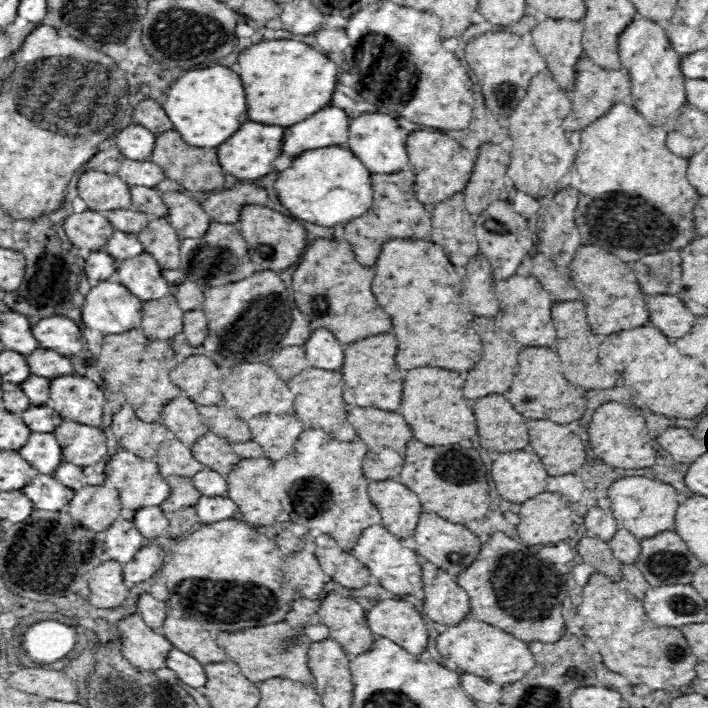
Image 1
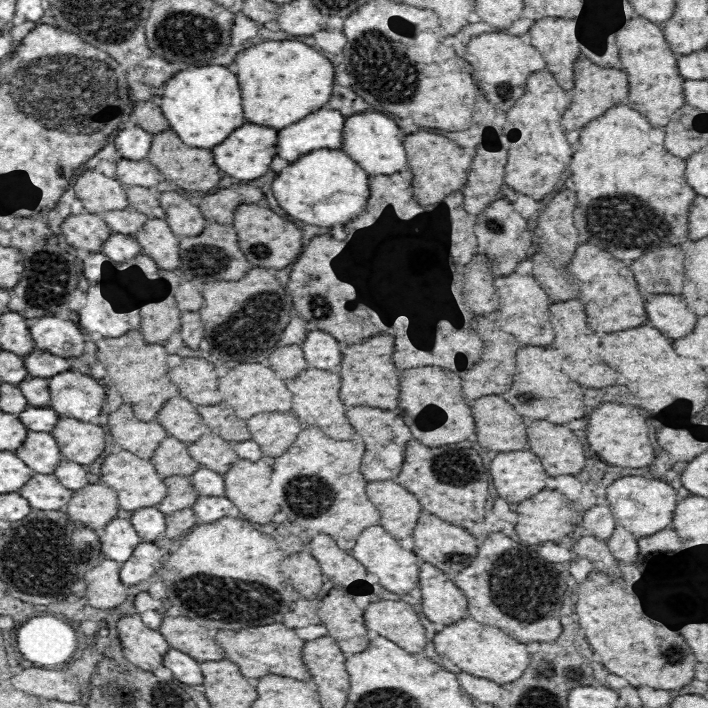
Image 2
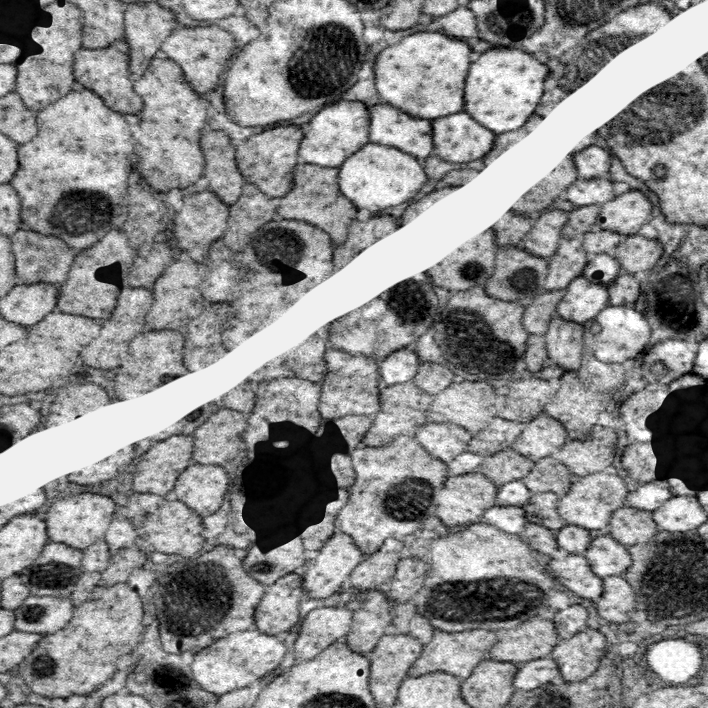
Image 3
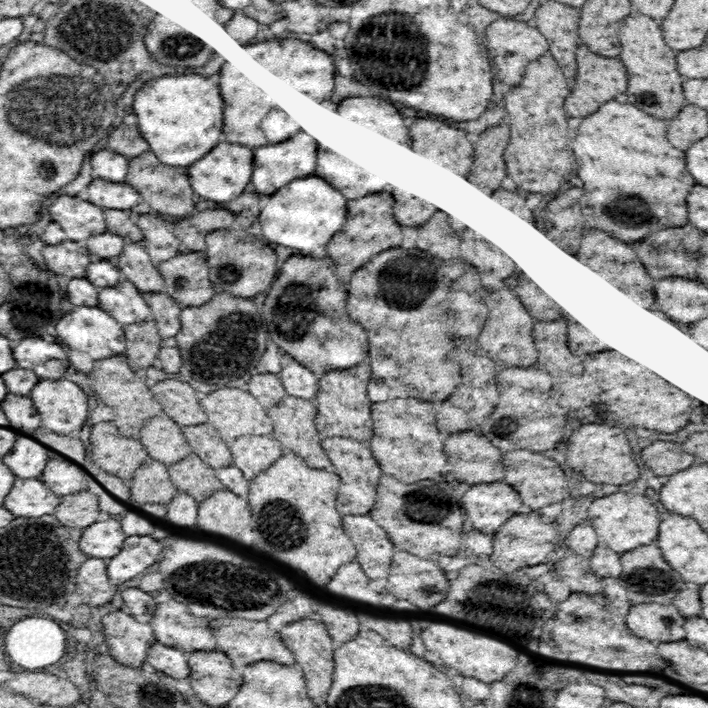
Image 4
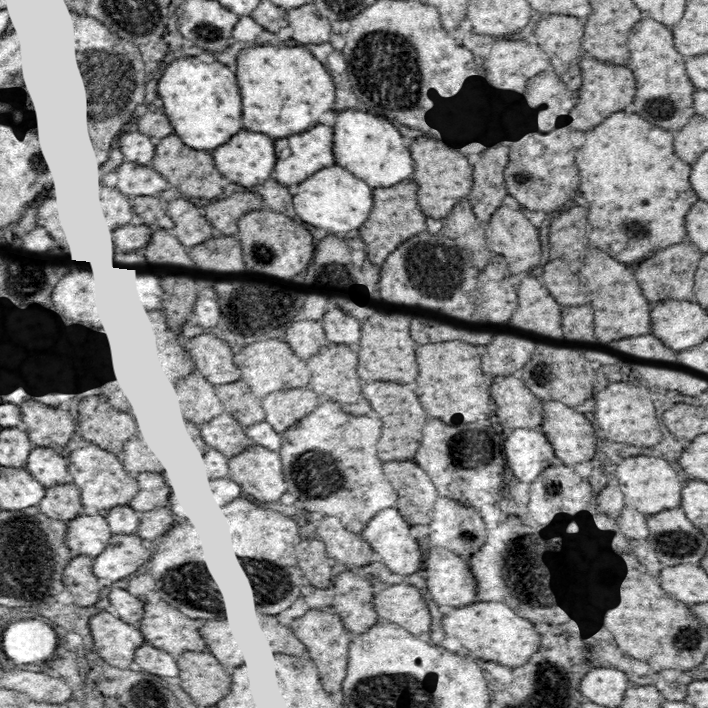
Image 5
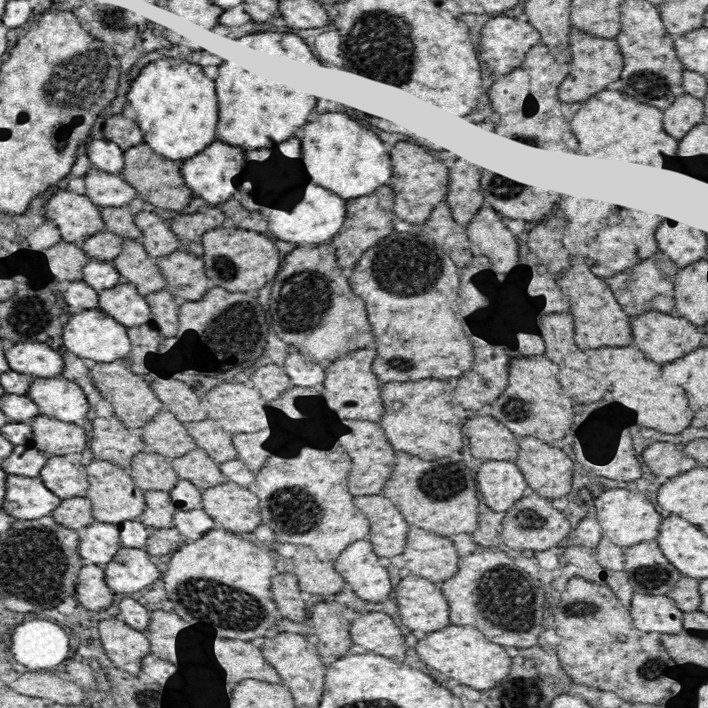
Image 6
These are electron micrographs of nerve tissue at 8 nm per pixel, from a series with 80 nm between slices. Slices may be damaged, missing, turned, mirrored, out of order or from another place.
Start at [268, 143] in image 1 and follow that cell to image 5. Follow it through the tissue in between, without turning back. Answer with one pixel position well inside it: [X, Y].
[249, 161]

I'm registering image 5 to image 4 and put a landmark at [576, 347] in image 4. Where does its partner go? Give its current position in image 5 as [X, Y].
[602, 334]

